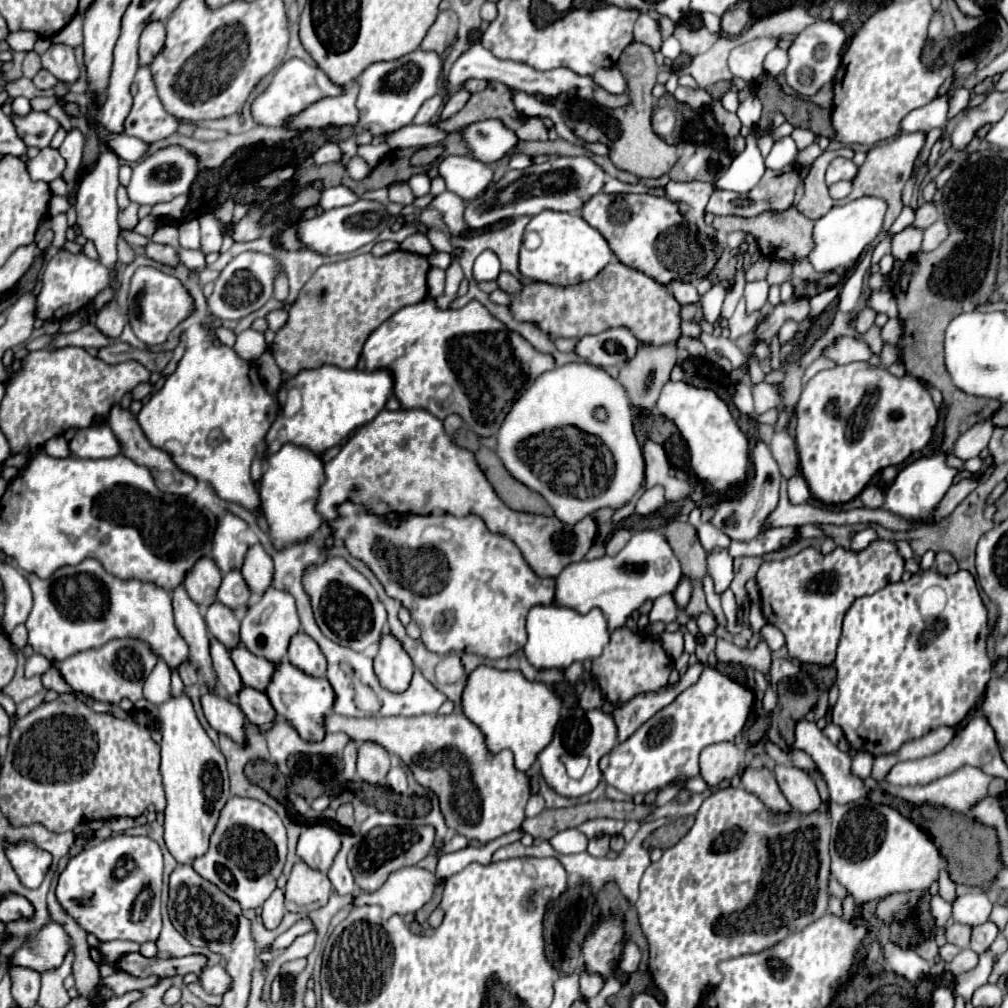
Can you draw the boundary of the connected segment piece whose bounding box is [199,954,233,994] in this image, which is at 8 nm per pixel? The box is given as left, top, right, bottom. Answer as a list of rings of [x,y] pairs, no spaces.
[[[207,954],[209,964],[207,968],[199,974],[201,976],[201,986],[211,992],[211,994],[225,994],[229,992],[229,974],[225,972],[225,964],[217,964],[217,958],[213,954]]]

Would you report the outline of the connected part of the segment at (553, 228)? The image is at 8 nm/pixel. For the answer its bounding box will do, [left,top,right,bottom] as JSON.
[519,210,611,284]

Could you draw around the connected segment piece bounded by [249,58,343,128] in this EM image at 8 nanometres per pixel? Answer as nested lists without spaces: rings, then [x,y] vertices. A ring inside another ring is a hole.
[[[291,58],[291,60],[283,62],[277,68],[273,80],[269,82],[269,86],[259,96],[253,98],[249,110],[251,110],[251,116],[255,118],[257,124],[277,128],[277,126],[283,126],[283,122],[289,116],[305,110],[309,104],[313,104],[313,102],[317,102],[317,100],[321,100],[325,96],[337,96],[341,92],[343,92],[343,88],[333,84],[325,76],[325,72],[321,72],[321,68],[313,68],[313,66],[309,66],[307,62],[303,62],[299,58]]]

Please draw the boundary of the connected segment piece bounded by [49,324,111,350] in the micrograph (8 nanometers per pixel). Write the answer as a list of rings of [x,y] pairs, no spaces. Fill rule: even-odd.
[[[83,324],[79,330],[69,332],[69,334],[57,334],[49,348],[67,348],[67,346],[79,346],[79,348],[103,348],[107,346],[111,340],[107,336],[103,336],[95,324]]]

